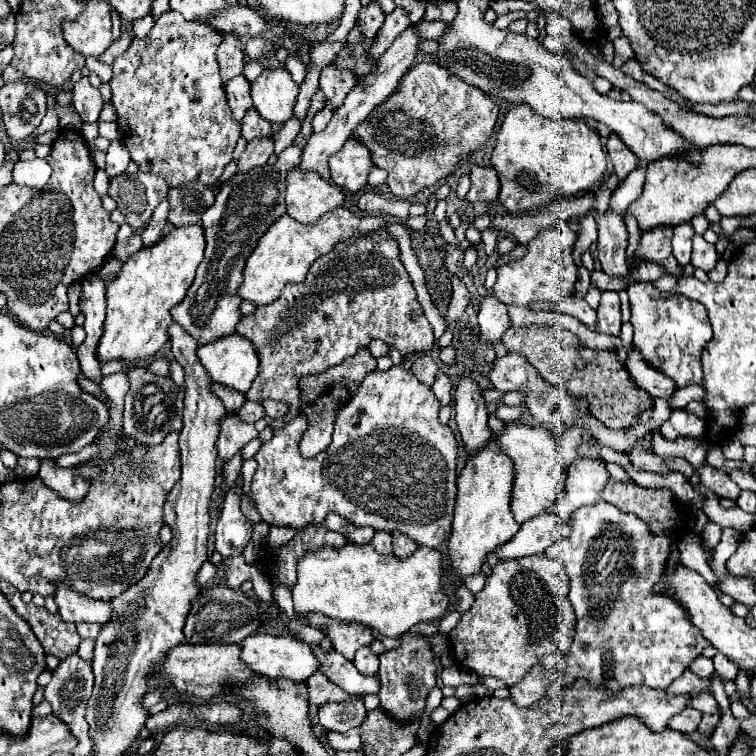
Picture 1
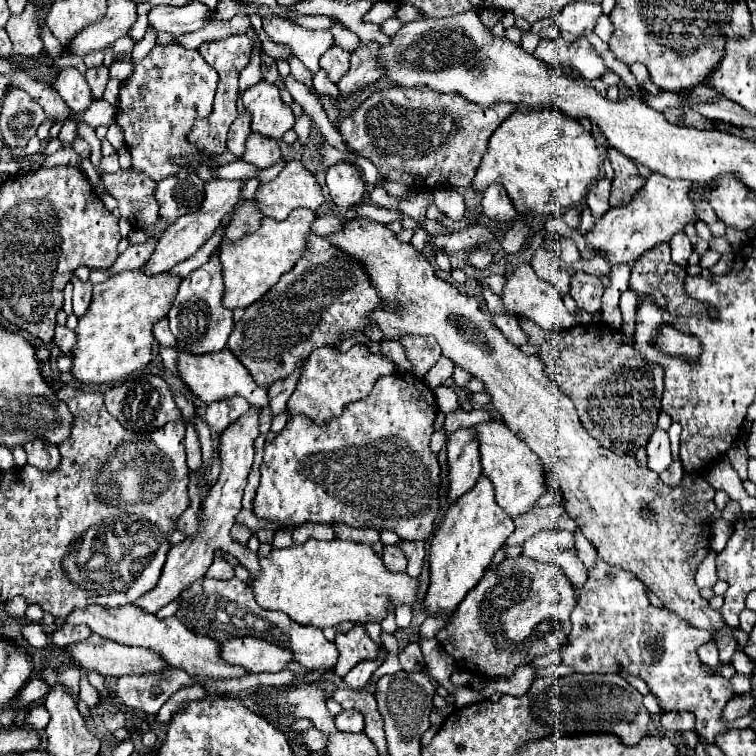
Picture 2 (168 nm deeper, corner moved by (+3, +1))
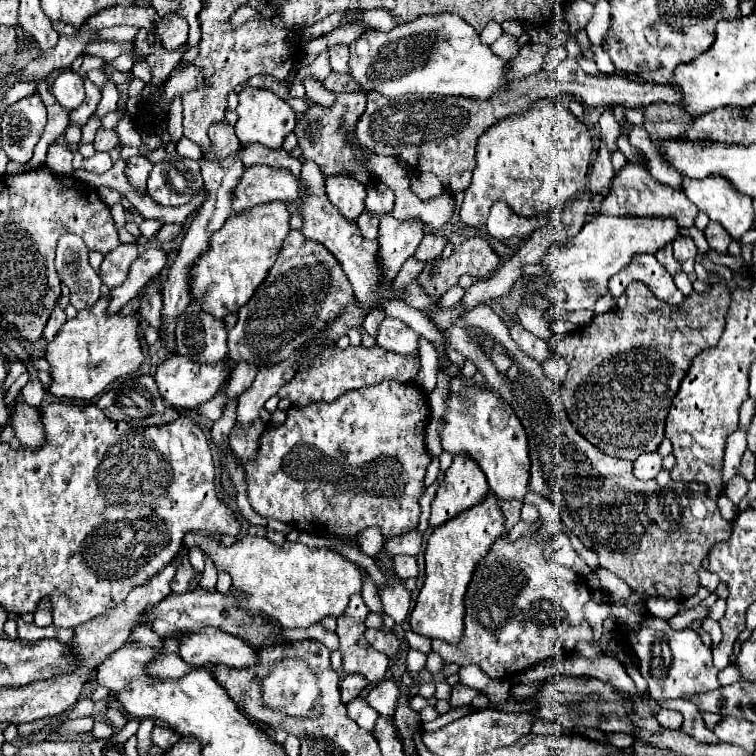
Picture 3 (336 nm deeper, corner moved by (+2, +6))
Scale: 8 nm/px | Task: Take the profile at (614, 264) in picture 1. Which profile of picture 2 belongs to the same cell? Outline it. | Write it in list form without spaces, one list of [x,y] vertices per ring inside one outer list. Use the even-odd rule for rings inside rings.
[[[599,179],[587,193],[585,201],[589,205],[589,209],[593,211],[595,219],[601,219],[601,215],[605,215],[605,211],[609,211],[609,191],[611,191],[611,181],[609,179]]]

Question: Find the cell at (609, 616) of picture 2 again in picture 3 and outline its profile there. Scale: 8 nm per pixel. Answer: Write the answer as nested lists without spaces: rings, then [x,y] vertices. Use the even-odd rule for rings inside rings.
[[[632,590],[628,602],[612,604],[612,616],[616,618],[618,630],[622,630],[626,640],[630,640],[628,644],[638,660],[638,670],[650,686],[650,698],[662,704],[668,700],[706,694],[718,688],[720,682],[718,670],[712,664],[712,650],[702,644],[698,632],[694,632],[692,628],[674,630],[666,620],[652,616],[642,602],[644,594]]]

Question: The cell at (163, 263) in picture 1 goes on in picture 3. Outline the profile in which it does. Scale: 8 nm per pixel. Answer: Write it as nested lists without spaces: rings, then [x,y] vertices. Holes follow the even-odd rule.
[[[110,296],[106,298],[98,298],[98,302],[94,306],[88,306],[84,310],[80,310],[76,314],[74,320],[68,320],[56,334],[56,338],[46,346],[46,358],[52,366],[50,376],[52,376],[52,384],[50,384],[50,392],[54,396],[68,396],[68,398],[78,398],[78,400],[92,400],[94,396],[98,396],[110,382],[114,382],[114,378],[120,378],[128,372],[134,372],[142,366],[144,362],[144,350],[142,350],[142,342],[138,336],[140,330],[140,320],[138,320],[138,312],[132,312],[128,316],[122,316],[120,312],[114,314],[106,314],[108,310],[108,302]]]

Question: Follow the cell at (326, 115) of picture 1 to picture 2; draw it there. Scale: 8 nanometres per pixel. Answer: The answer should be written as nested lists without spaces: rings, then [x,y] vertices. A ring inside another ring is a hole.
[[[321,69],[317,75],[315,75],[315,89],[319,95],[333,95],[333,97],[339,97],[339,89],[335,83],[331,83],[325,75],[325,71]]]

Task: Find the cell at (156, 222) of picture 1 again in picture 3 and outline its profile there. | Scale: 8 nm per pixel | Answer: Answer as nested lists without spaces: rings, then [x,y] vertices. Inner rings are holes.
[[[120,244],[116,250],[104,256],[104,262],[100,266],[100,278],[108,288],[120,286],[126,276],[130,264],[138,258],[138,246],[136,244]]]

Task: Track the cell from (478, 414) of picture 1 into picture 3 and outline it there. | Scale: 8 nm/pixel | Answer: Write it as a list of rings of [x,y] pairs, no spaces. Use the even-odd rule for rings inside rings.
[[[456,454],[452,466],[444,474],[444,482],[440,484],[436,498],[432,500],[432,516],[430,526],[436,528],[456,514],[468,510],[478,504],[488,492],[486,476],[480,466],[472,462],[466,454]]]

